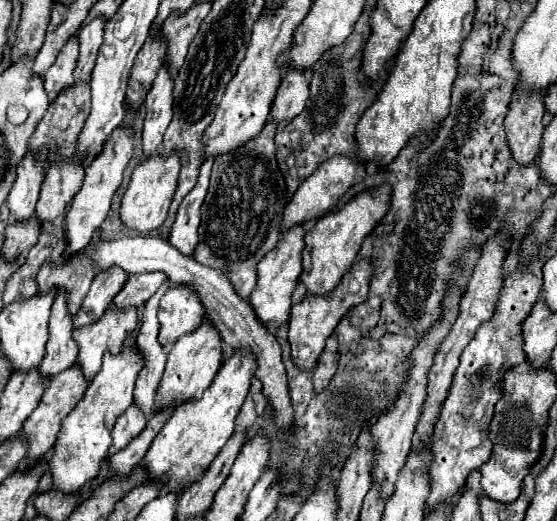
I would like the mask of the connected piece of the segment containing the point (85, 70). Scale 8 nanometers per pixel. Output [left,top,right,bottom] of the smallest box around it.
[75,16,107,82]

